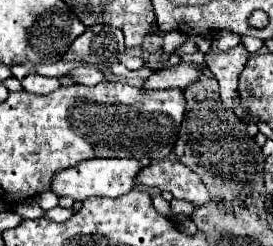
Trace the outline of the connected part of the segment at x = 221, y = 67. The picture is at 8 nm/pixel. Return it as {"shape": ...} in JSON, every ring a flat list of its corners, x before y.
{"shape":[[237,44,235,48,231,48,227,52,209,50,205,56,207,68,219,80,221,100,227,108,233,108,233,98,237,96,237,80,245,68,247,58,249,58,249,52,245,50,243,44]]}

